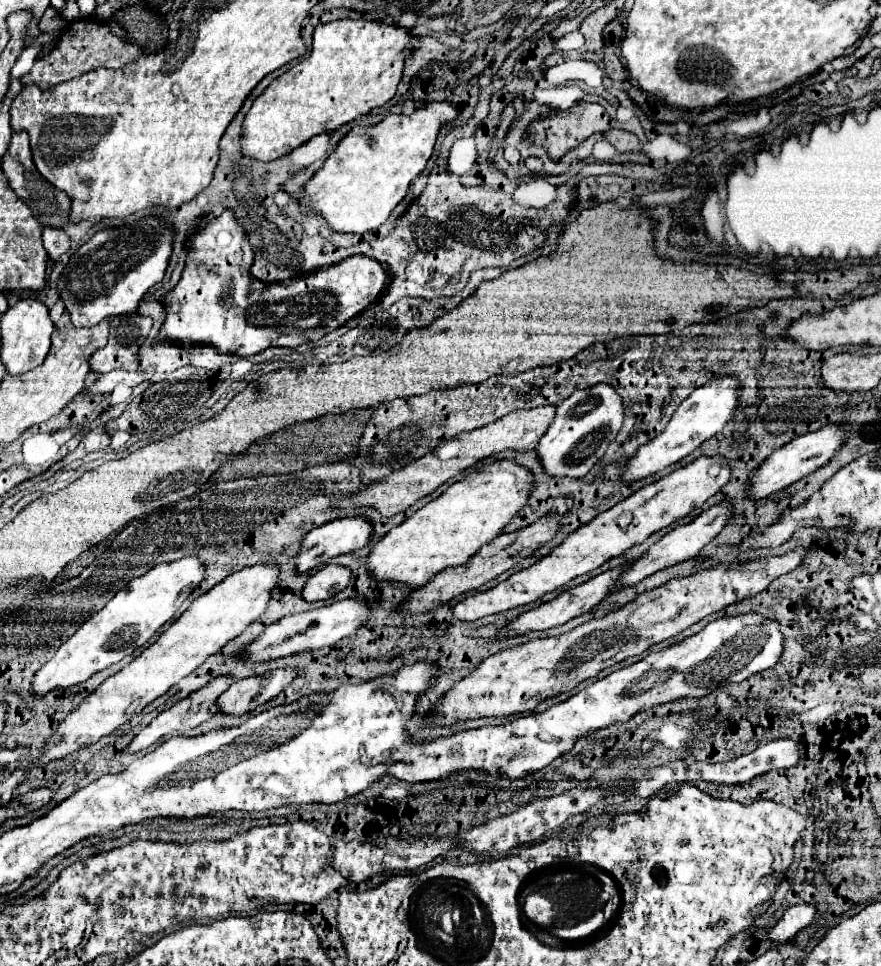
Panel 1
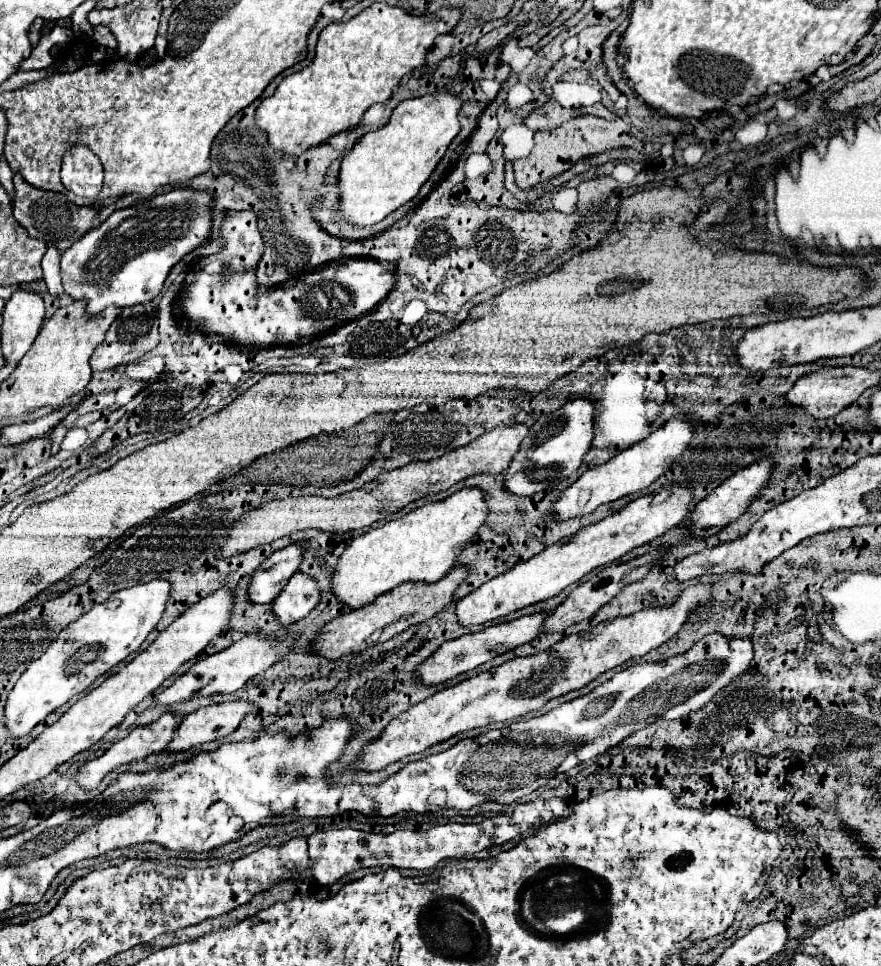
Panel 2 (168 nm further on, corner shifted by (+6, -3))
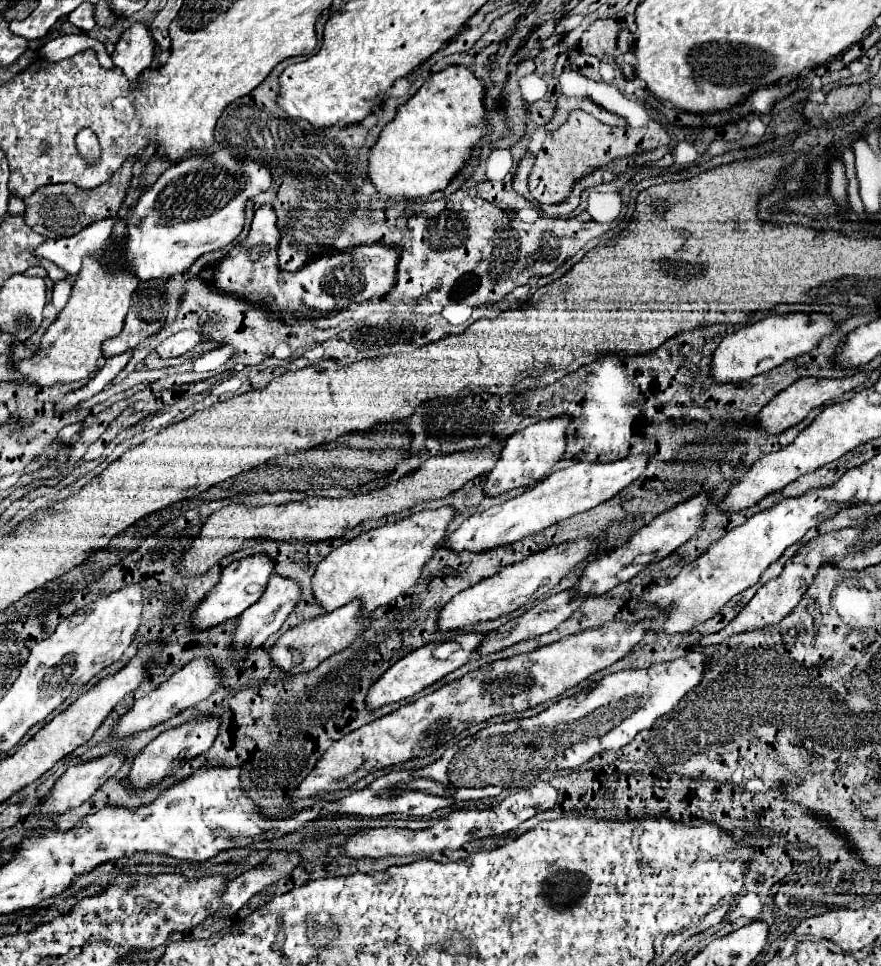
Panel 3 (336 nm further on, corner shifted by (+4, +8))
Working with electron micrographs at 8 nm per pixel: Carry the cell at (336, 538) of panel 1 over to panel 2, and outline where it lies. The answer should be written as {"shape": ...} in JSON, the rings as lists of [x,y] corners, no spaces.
{"shape":[[[292,542],[290,546],[276,550],[252,576],[250,598],[260,604],[268,604],[282,592],[292,574],[298,572],[302,558],[306,554],[304,544]]]}

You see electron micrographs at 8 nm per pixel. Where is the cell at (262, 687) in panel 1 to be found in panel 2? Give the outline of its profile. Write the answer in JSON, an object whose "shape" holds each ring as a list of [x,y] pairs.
{"shape":[[[232,700],[200,708],[182,720],[174,740],[166,746],[166,750],[180,752],[202,742],[224,738],[234,732],[244,716],[252,710],[254,704],[250,700]]]}

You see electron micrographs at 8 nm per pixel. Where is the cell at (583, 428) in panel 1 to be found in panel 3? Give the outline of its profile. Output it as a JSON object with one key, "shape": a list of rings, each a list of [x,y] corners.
{"shape":[[[554,417],[554,419],[546,419],[546,421],[538,421],[536,425],[530,425],[518,433],[514,433],[504,449],[500,451],[500,459],[498,463],[492,467],[492,471],[486,473],[486,481],[484,481],[484,493],[488,497],[496,497],[504,491],[510,491],[514,487],[532,487],[534,483],[538,483],[540,479],[544,479],[548,475],[548,471],[562,459],[562,453],[566,449],[566,437],[564,431],[570,425],[570,417]]]}

